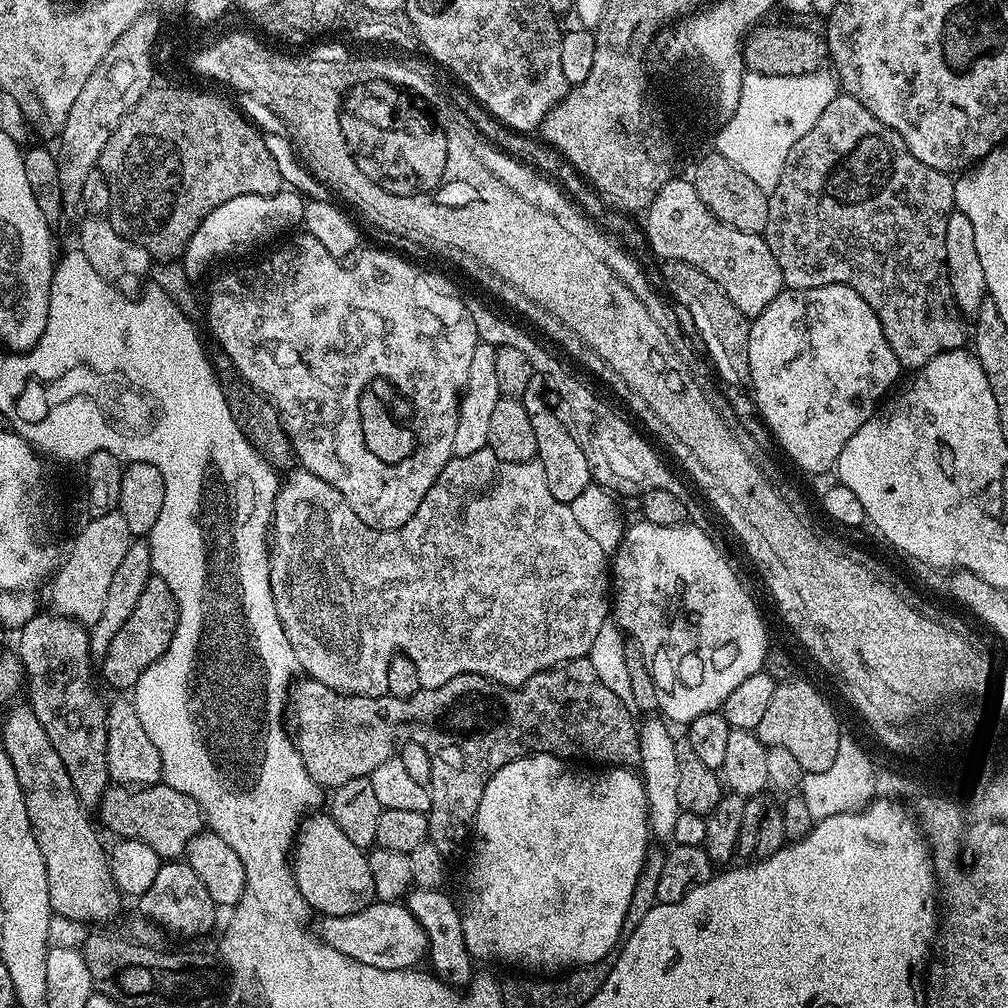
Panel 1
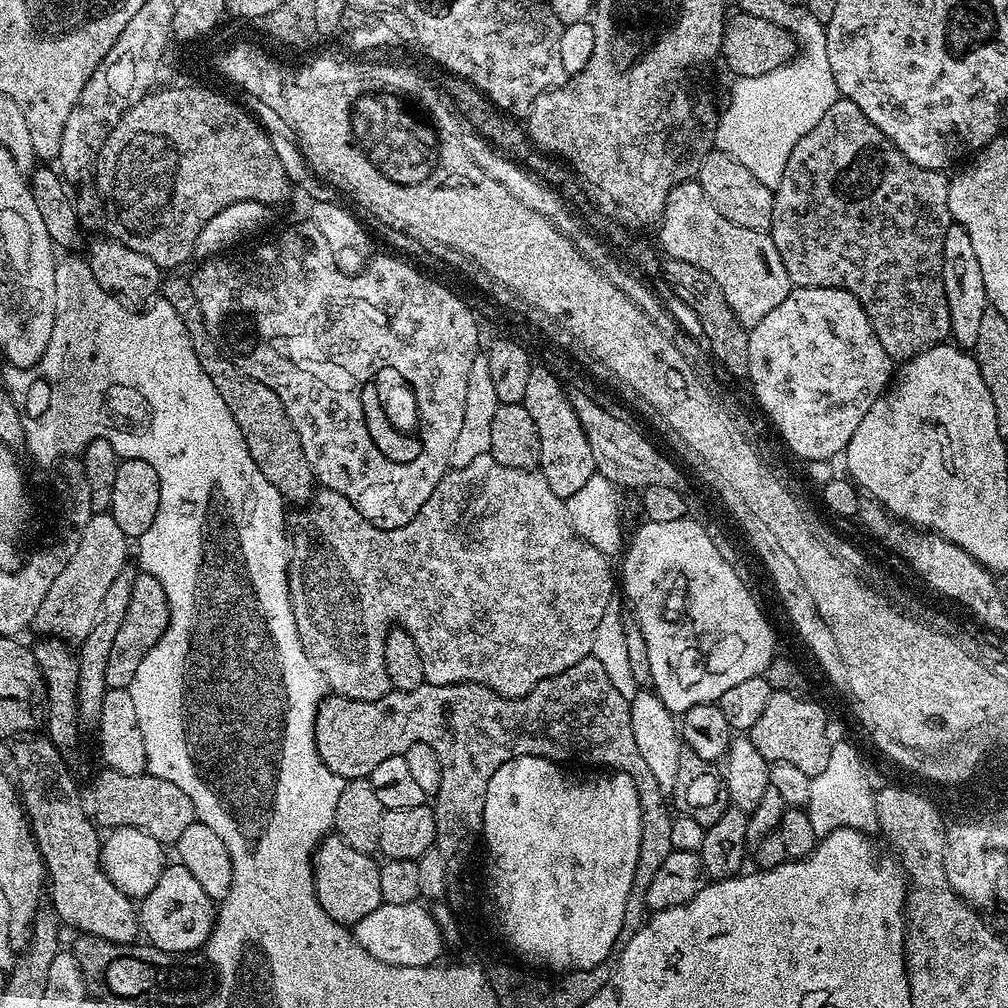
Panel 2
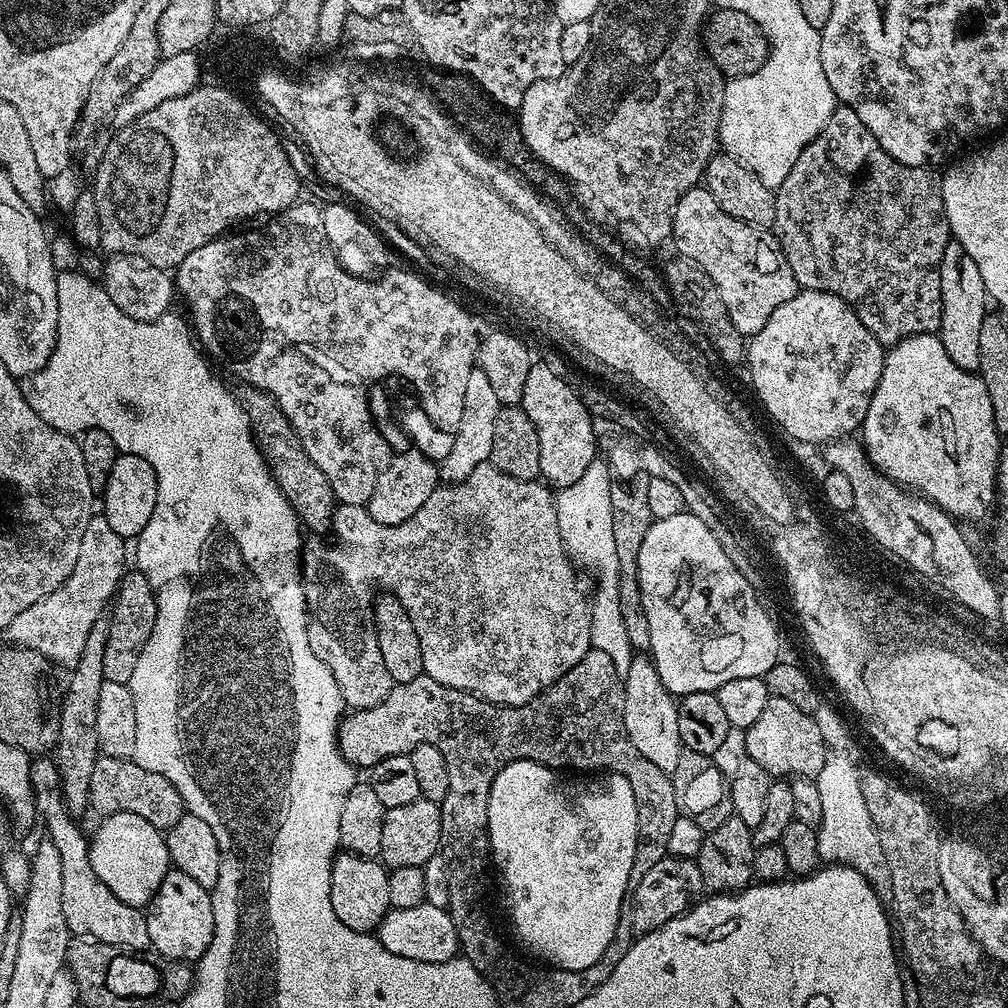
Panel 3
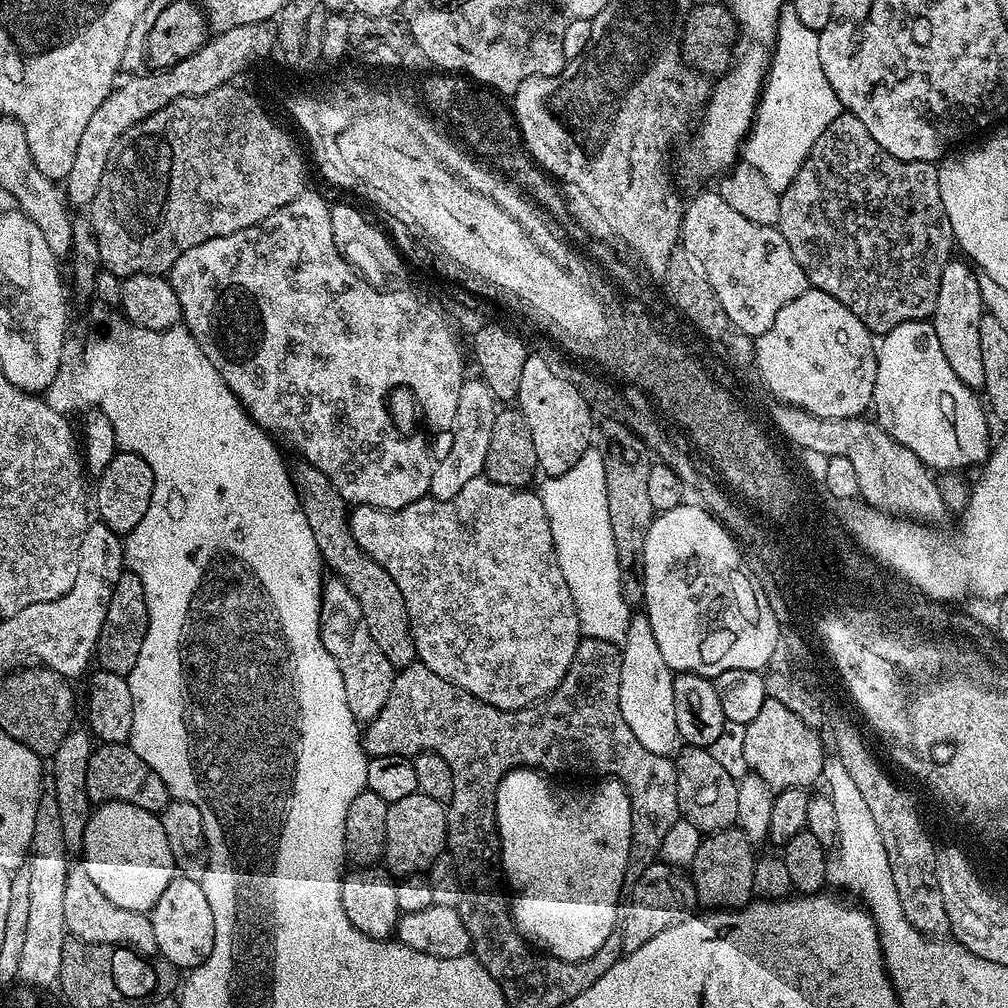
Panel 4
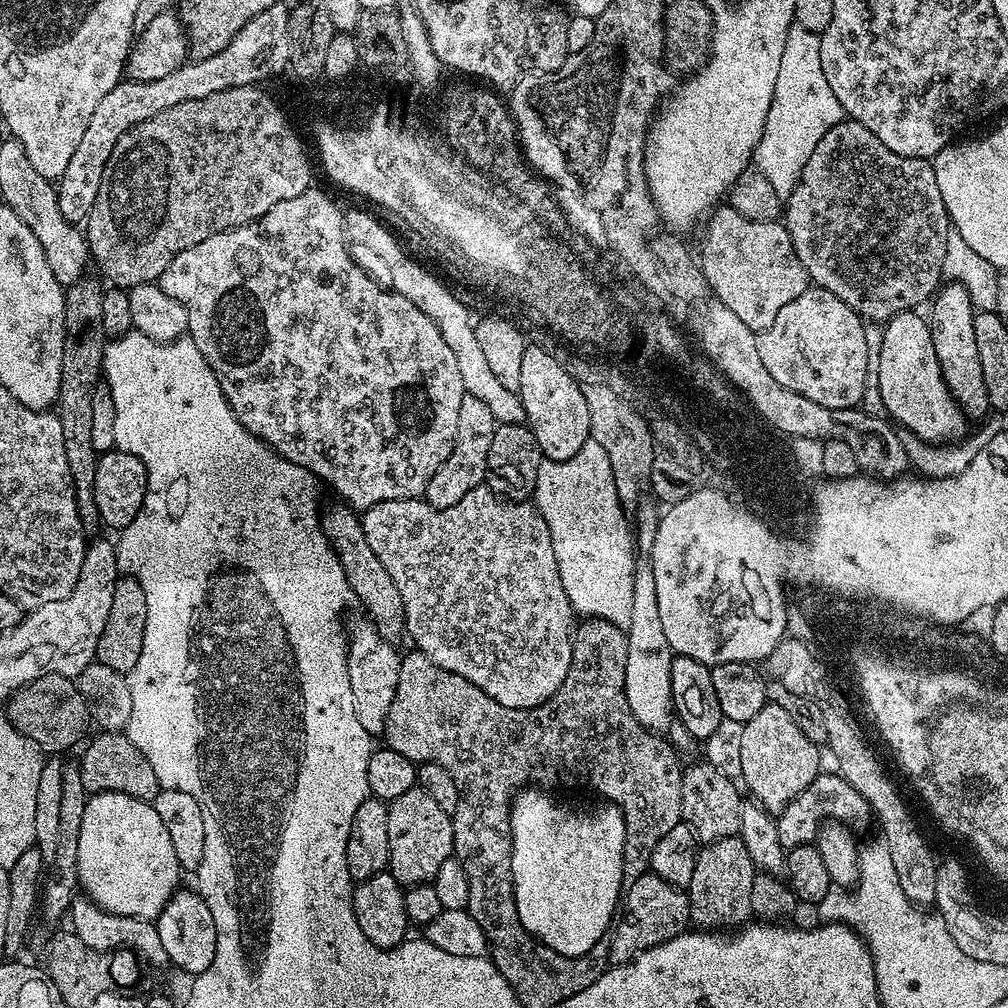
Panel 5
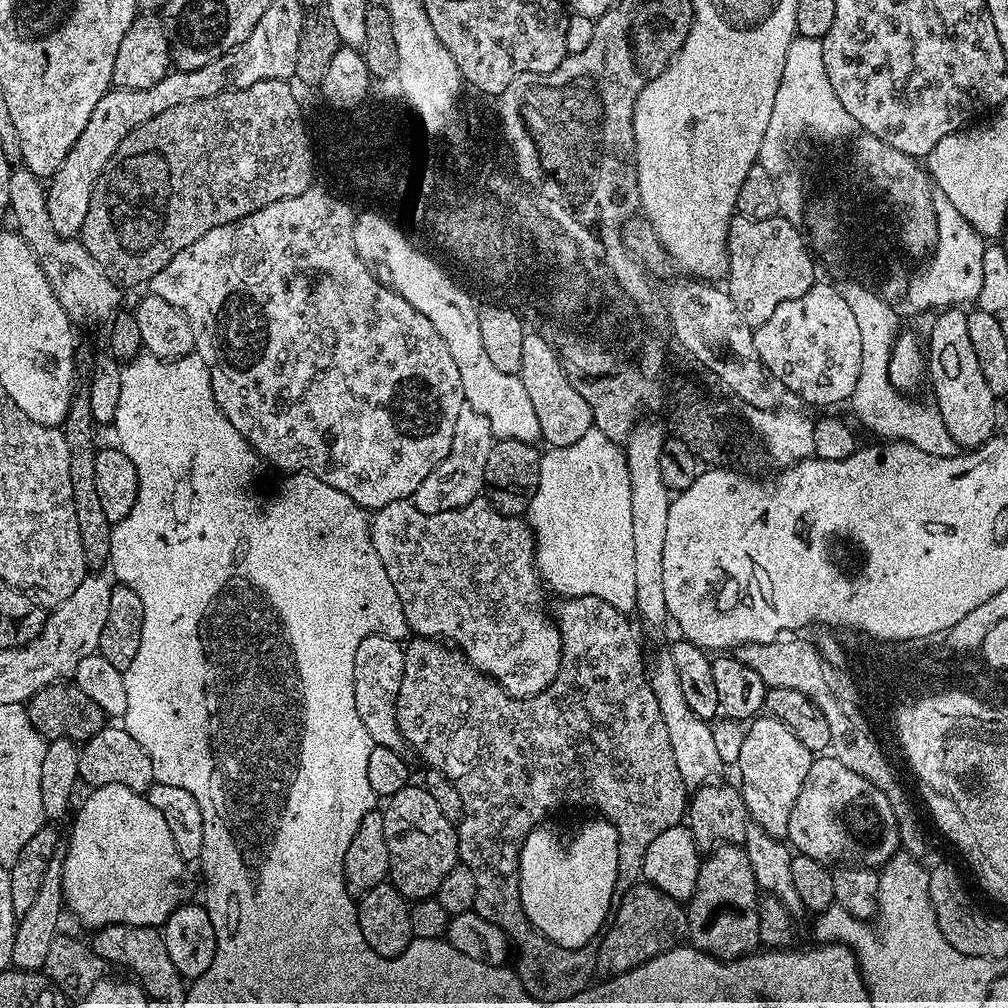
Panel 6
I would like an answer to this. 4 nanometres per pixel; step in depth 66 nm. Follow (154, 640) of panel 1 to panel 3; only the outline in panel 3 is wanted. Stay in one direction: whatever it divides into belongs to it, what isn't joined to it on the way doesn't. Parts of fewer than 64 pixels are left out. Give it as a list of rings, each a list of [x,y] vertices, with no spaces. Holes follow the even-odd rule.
[[[139,570],[125,571],[110,604],[110,634],[106,634],[106,650],[102,650],[102,674],[106,680],[128,685],[130,674],[134,674],[134,666],[138,663],[138,654],[142,654],[142,646],[146,646],[155,621],[156,592],[150,586],[146,574]]]

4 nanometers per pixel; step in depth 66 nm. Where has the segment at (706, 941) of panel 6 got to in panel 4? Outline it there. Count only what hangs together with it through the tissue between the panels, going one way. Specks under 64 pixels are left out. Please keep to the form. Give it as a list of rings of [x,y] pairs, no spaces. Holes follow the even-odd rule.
[[[730,827],[721,832],[707,833],[694,854],[690,869],[690,879],[696,891],[696,902],[704,910],[739,910],[753,899],[754,866],[757,853],[738,827]]]

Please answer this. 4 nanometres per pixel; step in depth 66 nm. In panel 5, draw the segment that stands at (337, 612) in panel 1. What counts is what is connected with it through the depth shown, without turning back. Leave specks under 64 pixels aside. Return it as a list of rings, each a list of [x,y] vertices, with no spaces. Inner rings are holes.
[[[487,486],[475,488],[462,502],[454,502],[454,506],[445,508],[435,508],[430,506],[427,500],[417,498],[415,500],[395,500],[394,502],[378,502],[373,508],[363,509],[362,521],[366,541],[369,542],[371,550],[378,556],[378,561],[386,568],[387,574],[397,584],[398,592],[401,594],[404,603],[404,623],[407,635],[412,635],[412,640],[419,651],[426,654],[438,666],[444,670],[450,670],[478,686],[494,702],[502,702],[502,706],[507,708],[517,707],[516,684],[512,680],[520,680],[524,688],[548,688],[549,693],[558,690],[566,678],[566,670],[570,670],[570,659],[564,658],[561,664],[556,664],[552,656],[544,656],[540,649],[540,644],[536,640],[531,640],[528,636],[540,636],[543,632],[552,631],[554,635],[564,635],[564,638],[571,637],[574,631],[574,613],[570,598],[566,598],[566,590],[562,590],[562,578],[558,574],[558,562],[554,554],[554,542],[548,536],[548,527],[542,518],[542,514],[537,510],[535,503],[521,502],[518,500],[505,500],[503,496],[494,494]],[[573,619],[573,620],[572,620]],[[371,623],[360,624],[347,637],[348,673],[350,674],[350,694],[354,694],[354,714],[358,714],[358,722],[362,722],[362,730],[376,738],[384,731],[384,719],[388,713],[390,702],[394,702],[394,694],[400,677],[401,653],[395,652],[393,645],[379,635]],[[508,672],[512,680],[503,680],[500,675]]]

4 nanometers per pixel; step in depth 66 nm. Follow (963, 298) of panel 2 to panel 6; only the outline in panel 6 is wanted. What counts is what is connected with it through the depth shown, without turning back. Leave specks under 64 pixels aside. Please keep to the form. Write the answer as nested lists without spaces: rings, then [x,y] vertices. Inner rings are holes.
[[[953,306],[937,311],[935,316],[926,343],[926,380],[932,383],[932,396],[936,399],[934,412],[940,416],[950,438],[954,438],[957,449],[971,450],[985,444],[997,431],[998,398],[990,390],[970,342],[968,312],[963,307]]]

